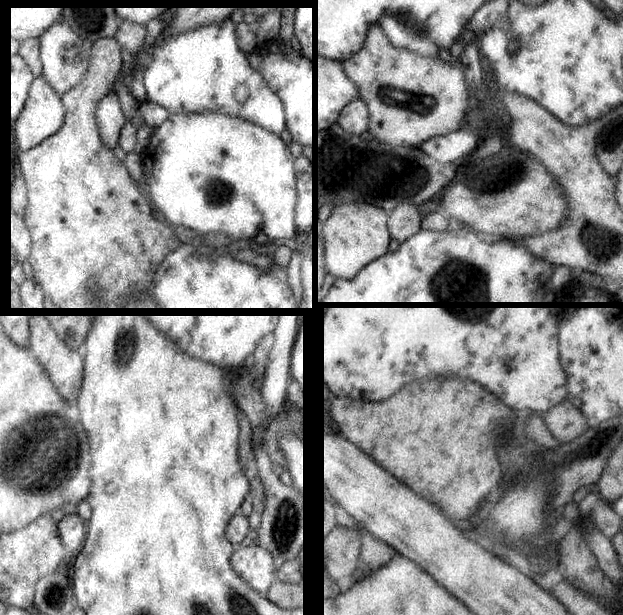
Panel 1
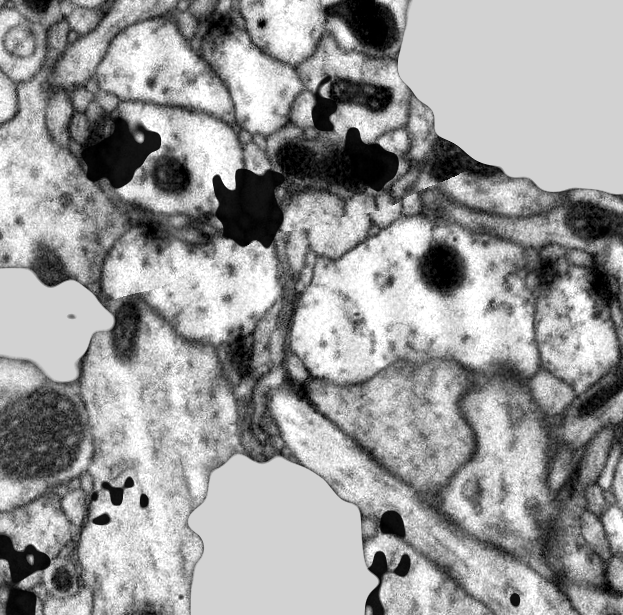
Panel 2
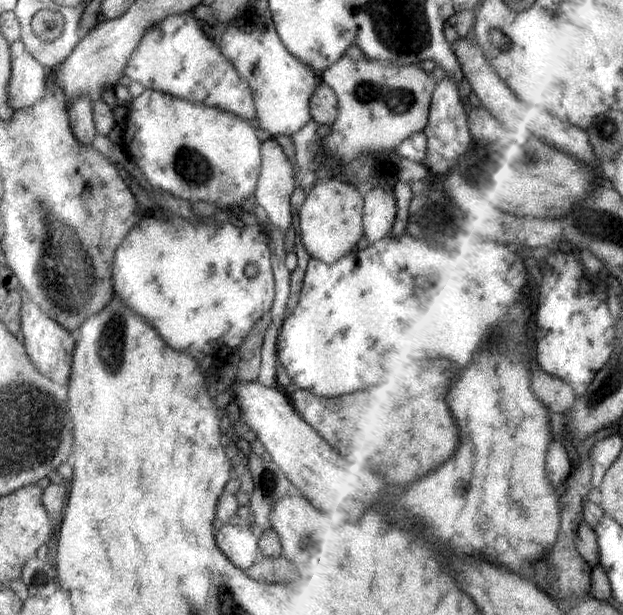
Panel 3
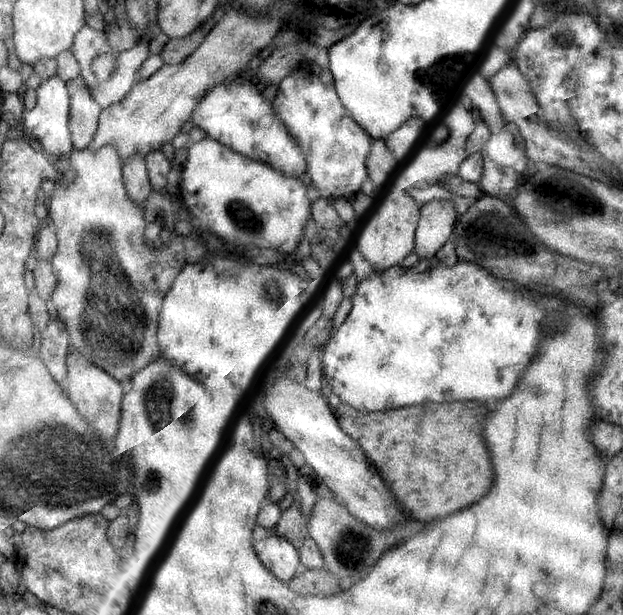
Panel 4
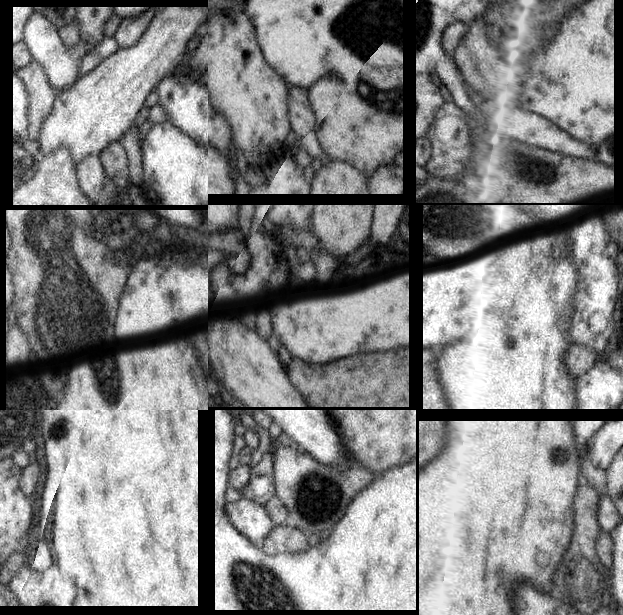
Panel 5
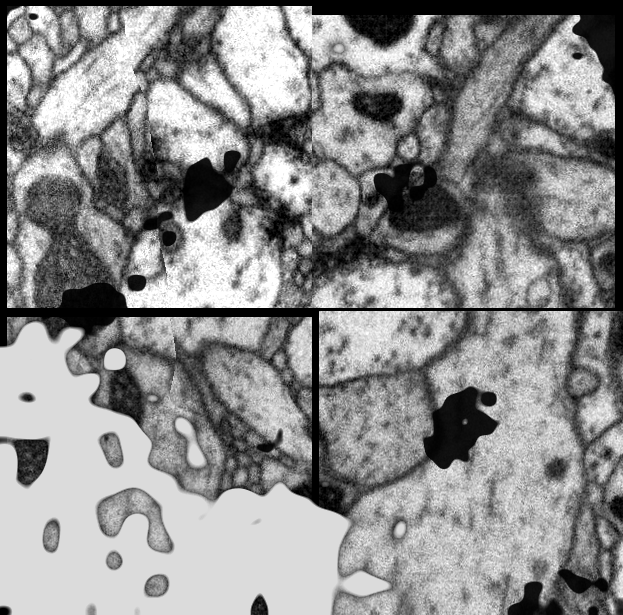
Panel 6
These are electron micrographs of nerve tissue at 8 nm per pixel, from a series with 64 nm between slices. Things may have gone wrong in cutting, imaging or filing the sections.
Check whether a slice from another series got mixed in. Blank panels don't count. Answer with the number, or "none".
none

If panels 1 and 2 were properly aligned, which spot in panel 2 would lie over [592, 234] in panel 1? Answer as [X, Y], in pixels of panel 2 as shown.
[575, 214]

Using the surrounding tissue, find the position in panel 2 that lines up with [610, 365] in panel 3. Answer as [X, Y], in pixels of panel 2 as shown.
[615, 360]

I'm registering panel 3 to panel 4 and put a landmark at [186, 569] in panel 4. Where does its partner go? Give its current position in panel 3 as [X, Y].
[151, 566]

